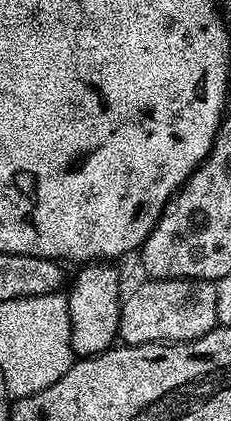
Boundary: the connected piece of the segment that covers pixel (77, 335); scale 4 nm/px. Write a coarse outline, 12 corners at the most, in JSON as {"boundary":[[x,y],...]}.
{"boundary":[[105,260],[82,265],[67,297],[74,355],[118,341],[123,289]]}

